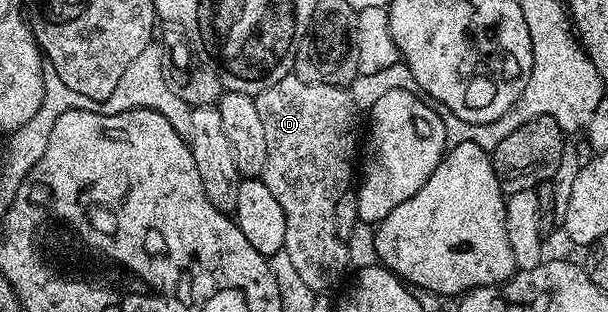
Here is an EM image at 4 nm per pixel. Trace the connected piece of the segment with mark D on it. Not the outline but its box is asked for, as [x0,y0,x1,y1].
[255,74,359,293]

